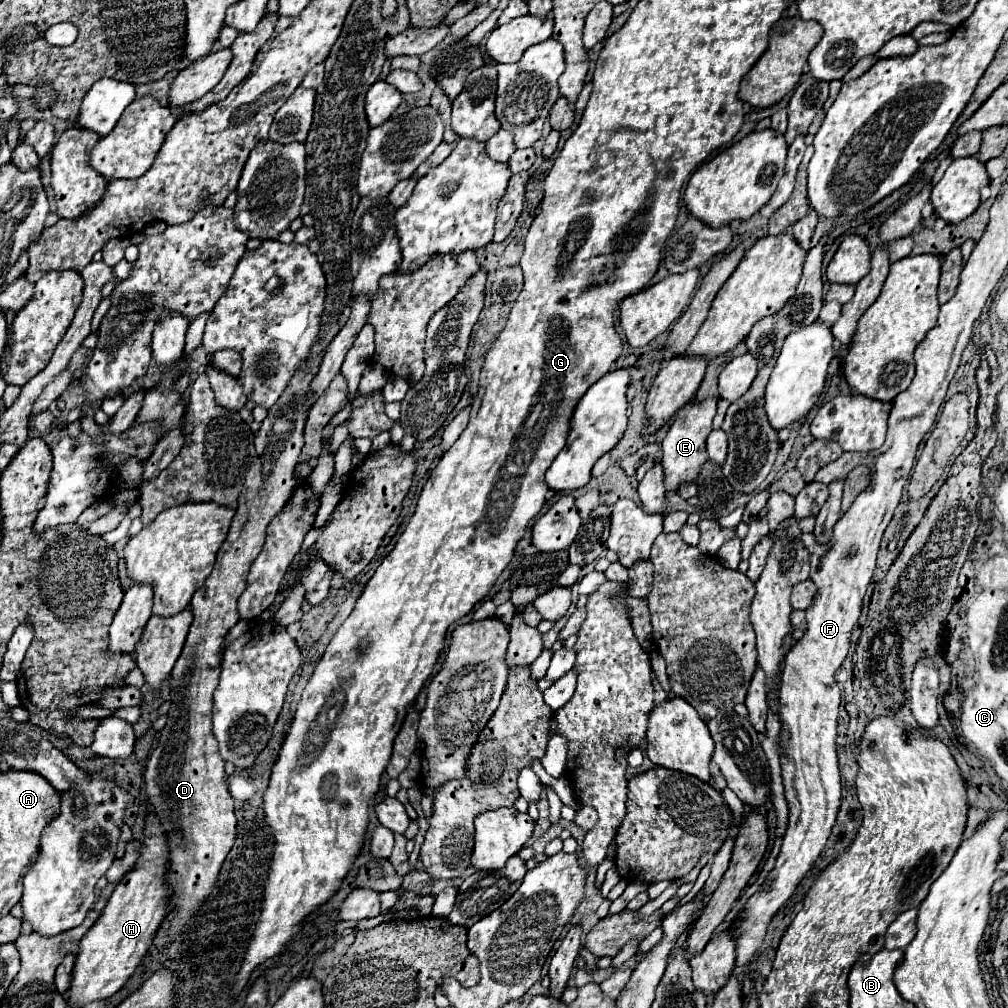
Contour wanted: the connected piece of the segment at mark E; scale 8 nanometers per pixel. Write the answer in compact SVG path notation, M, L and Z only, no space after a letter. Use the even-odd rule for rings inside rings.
M706 399L702 403L688 403L686 407L682 407L676 413L676 417L662 441L662 453L664 453L662 465L664 465L666 493L678 491L680 485L694 483L698 479L702 465L708 461L706 437L712 431L712 417L716 415L716 403L718 403L718 399Z

